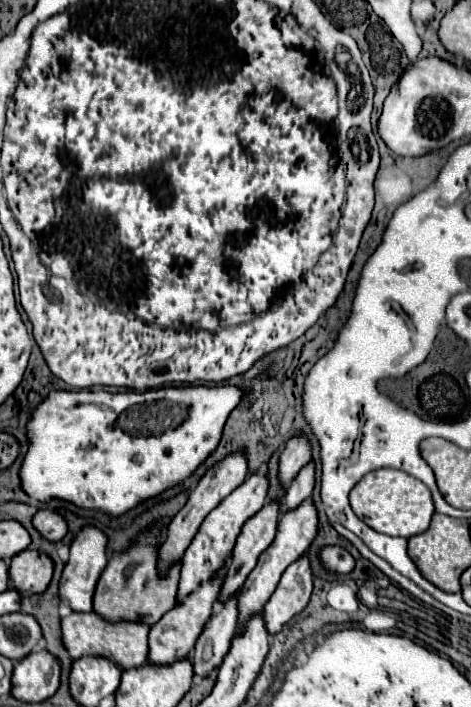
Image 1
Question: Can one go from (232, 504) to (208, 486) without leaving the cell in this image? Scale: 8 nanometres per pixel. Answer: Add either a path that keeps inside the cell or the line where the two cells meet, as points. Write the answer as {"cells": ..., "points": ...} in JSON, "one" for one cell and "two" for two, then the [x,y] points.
{"cells":"two","points":[[180,564],[187,547],[193,541],[193,537],[197,534],[205,517],[227,495],[230,495],[237,489],[245,481],[246,477]]}

